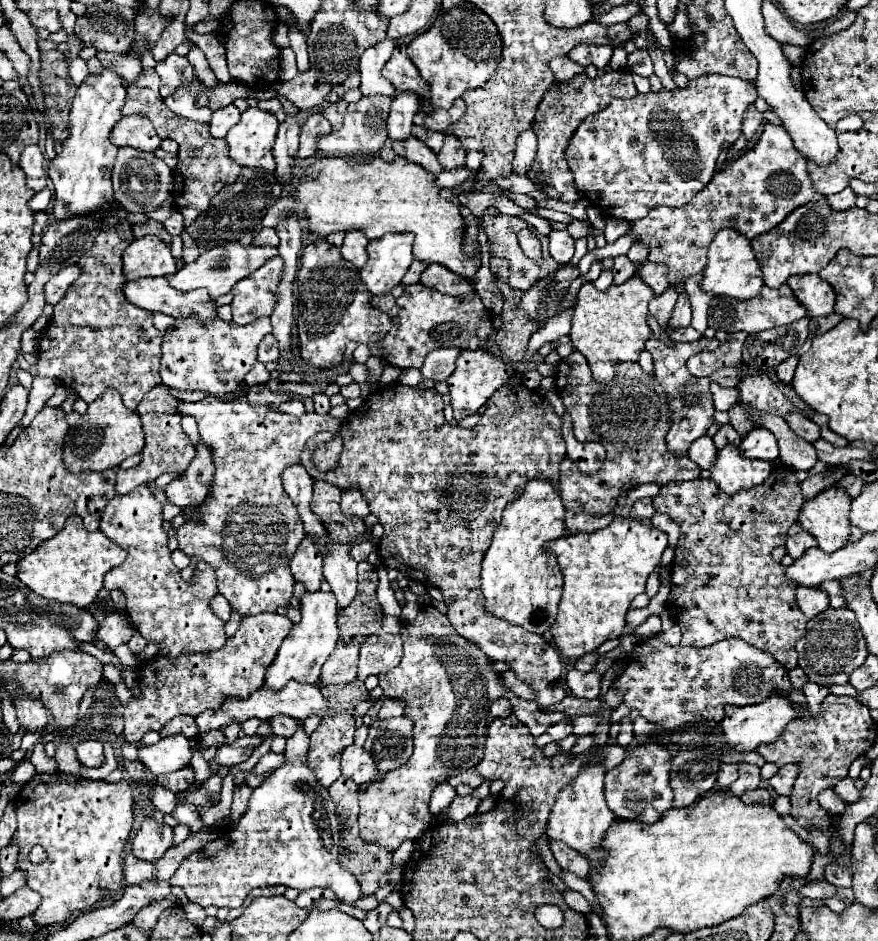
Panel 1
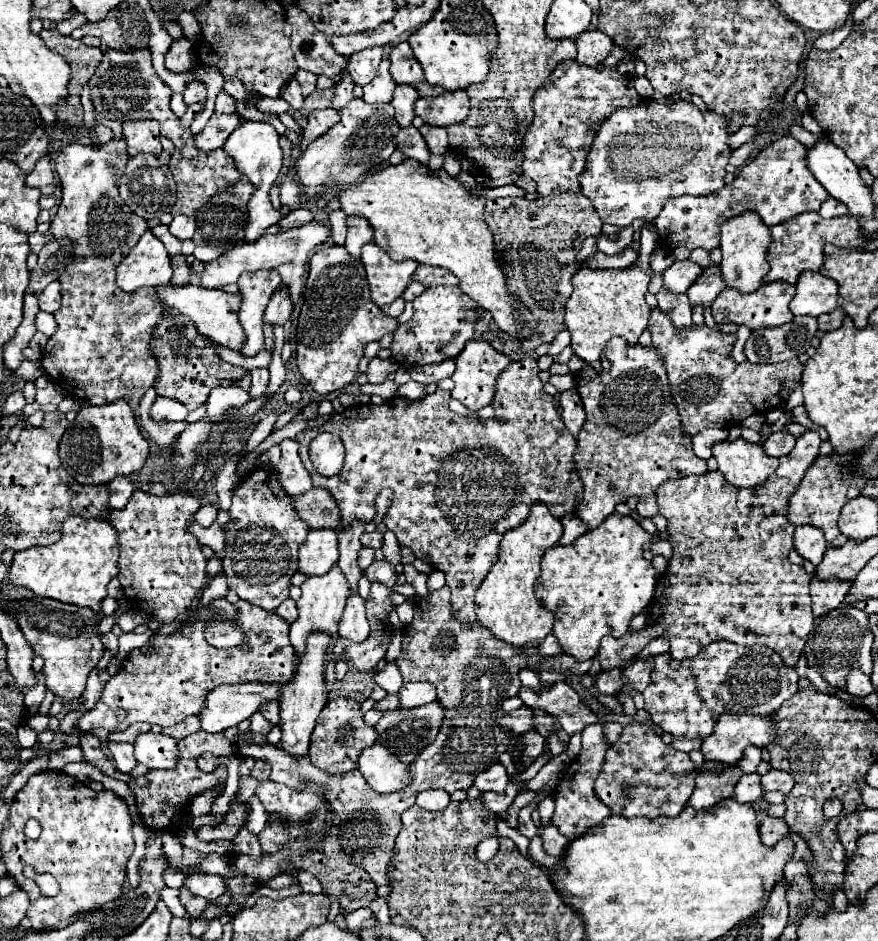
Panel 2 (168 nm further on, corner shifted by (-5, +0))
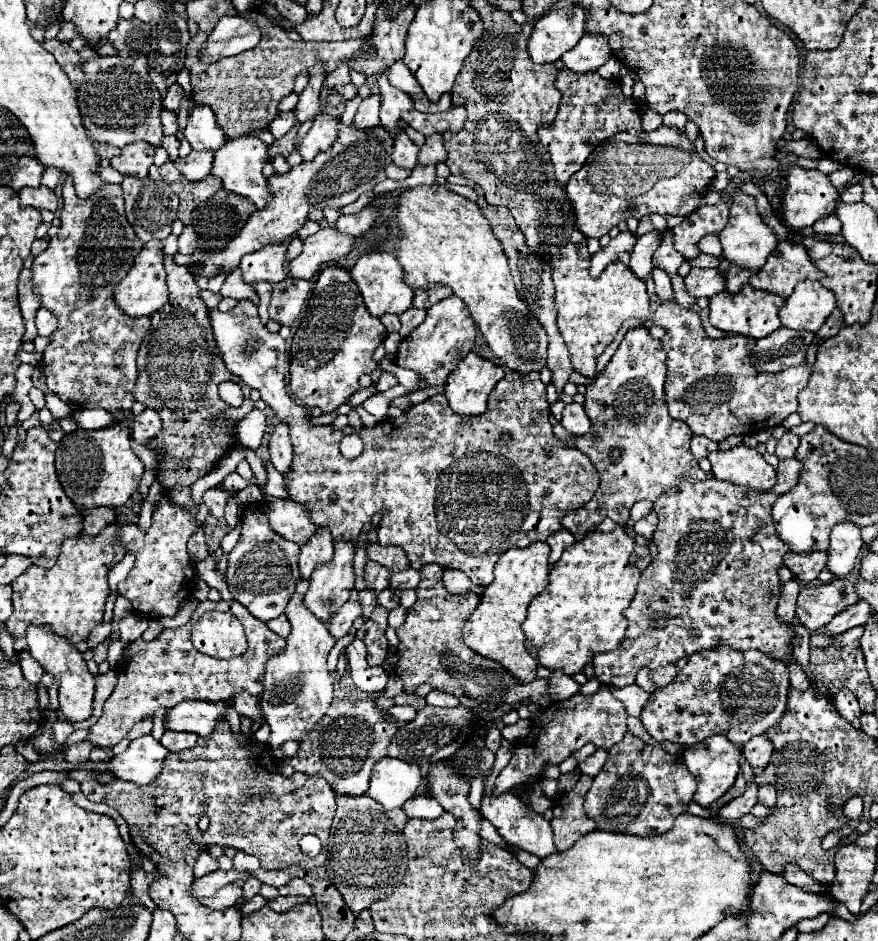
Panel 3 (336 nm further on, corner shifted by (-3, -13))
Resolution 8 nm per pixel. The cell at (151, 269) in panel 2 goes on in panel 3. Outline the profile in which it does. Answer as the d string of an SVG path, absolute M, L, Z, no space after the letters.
M149 241L143 245L141 253L135 257L131 271L125 279L115 287L115 303L129 317L145 317L157 311L167 301L167 285L165 285L165 269L163 269L163 247L159 241Z

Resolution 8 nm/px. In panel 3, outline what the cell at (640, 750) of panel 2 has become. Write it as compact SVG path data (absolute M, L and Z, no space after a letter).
M627 733L621 743L615 743L609 749L607 763L593 779L593 785L585 795L585 813L601 831L637 837L661 835L673 827L675 817L687 811L695 789L697 781L685 767L681 755L673 755L661 745L649 745Z

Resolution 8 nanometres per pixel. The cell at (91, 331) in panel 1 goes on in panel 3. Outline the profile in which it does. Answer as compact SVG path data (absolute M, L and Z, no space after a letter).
M67 177L63 185L63 211L61 211L61 227L57 237L51 237L49 247L39 253L33 261L33 291L37 293L41 305L49 309L57 321L57 331L49 337L49 345L43 351L43 375L47 379L49 391L53 391L65 403L79 405L83 409L101 407L109 411L117 421L125 421L131 417L131 405L135 403L131 389L137 381L137 367L135 357L145 333L151 327L149 317L131 319L119 311L113 301L113 287L127 275L133 259L141 251L143 243L137 239L133 227L125 219L123 211L123 197L121 185L105 183L97 197L107 201L91 201L91 199L77 199L73 181Z

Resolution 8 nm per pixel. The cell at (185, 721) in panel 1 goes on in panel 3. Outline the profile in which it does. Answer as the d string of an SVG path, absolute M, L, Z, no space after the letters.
M165 731L163 739L161 739L161 745L167 749L167 751L183 751L183 749L189 749L189 747L195 747L197 745L197 735L189 735L189 733L175 733L175 731Z

